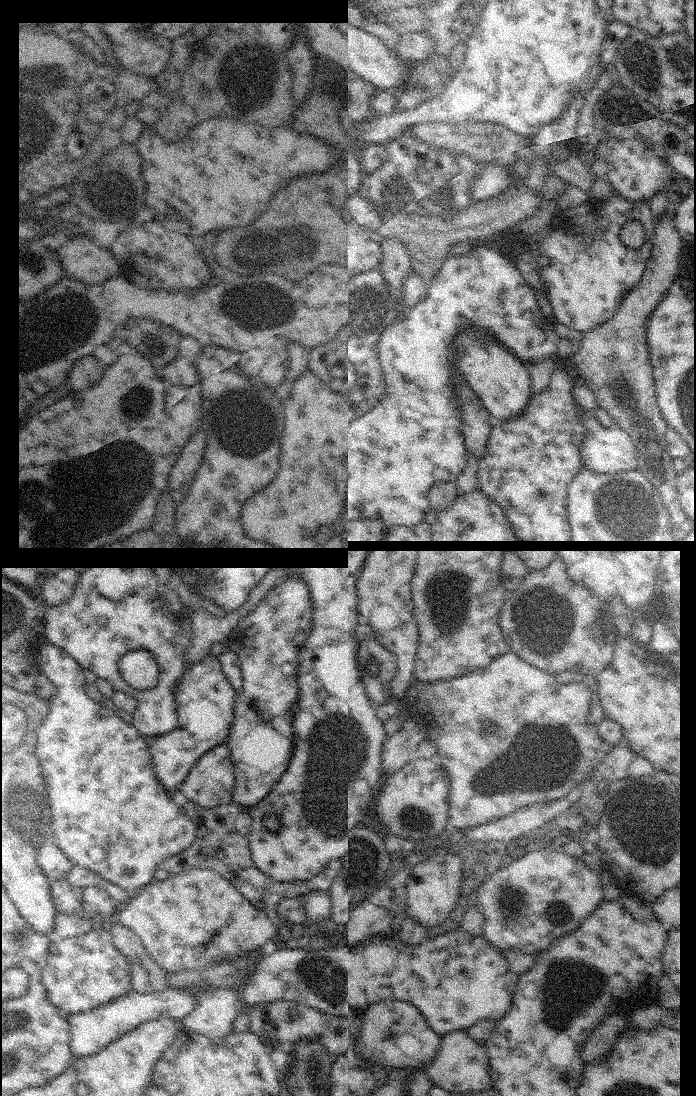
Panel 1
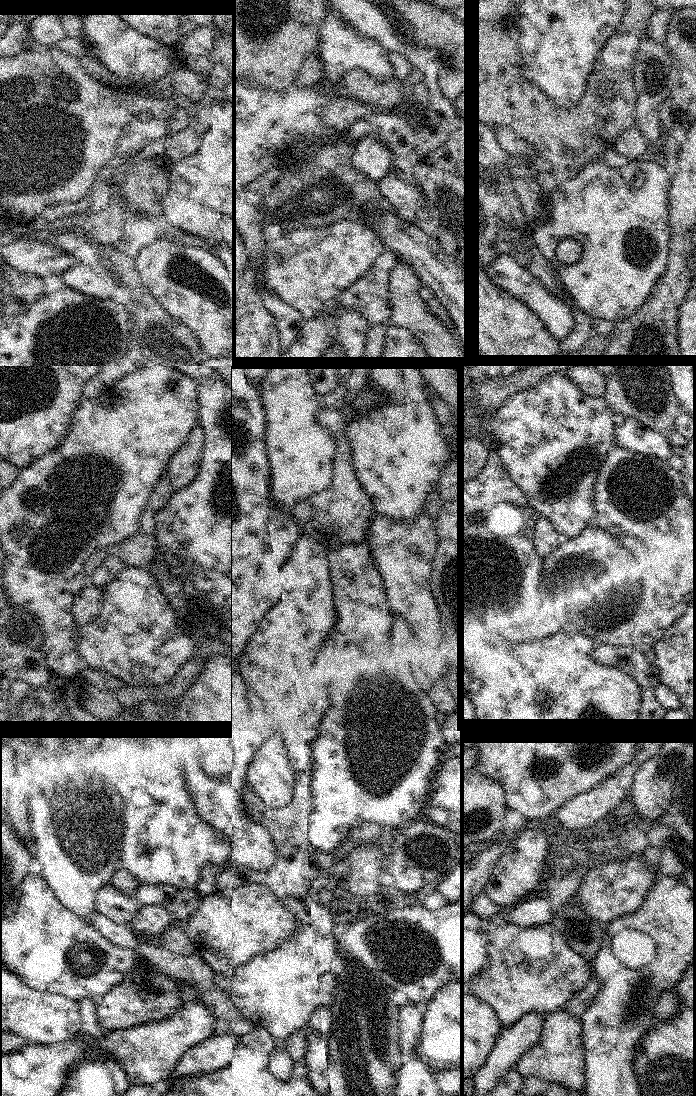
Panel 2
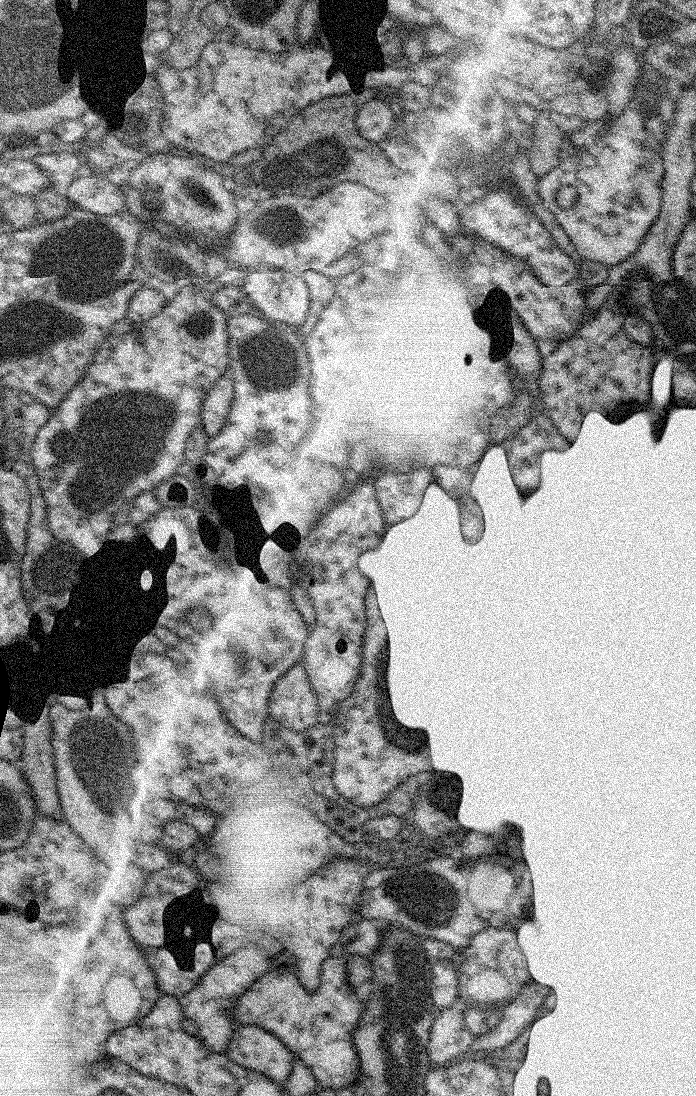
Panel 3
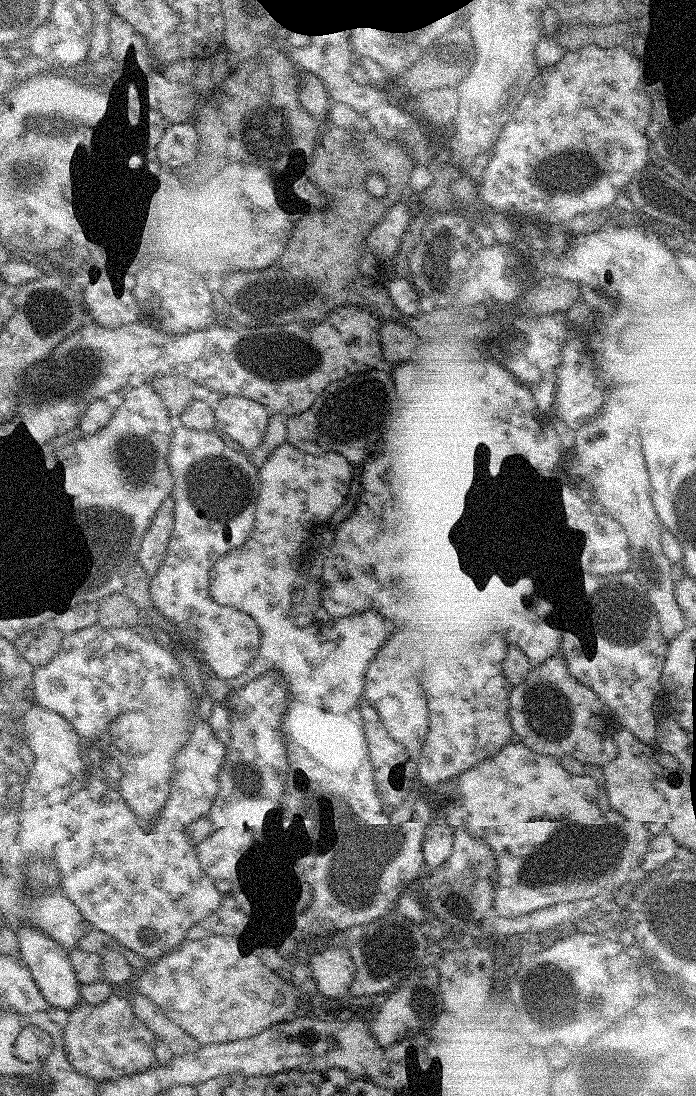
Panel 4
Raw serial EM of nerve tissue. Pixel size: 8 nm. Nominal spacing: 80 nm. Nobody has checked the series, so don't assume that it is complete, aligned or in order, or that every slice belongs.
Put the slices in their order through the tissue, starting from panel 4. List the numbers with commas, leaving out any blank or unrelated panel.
4, 1, 3, 2

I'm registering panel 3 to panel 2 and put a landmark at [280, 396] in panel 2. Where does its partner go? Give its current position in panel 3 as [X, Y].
[323, 349]

